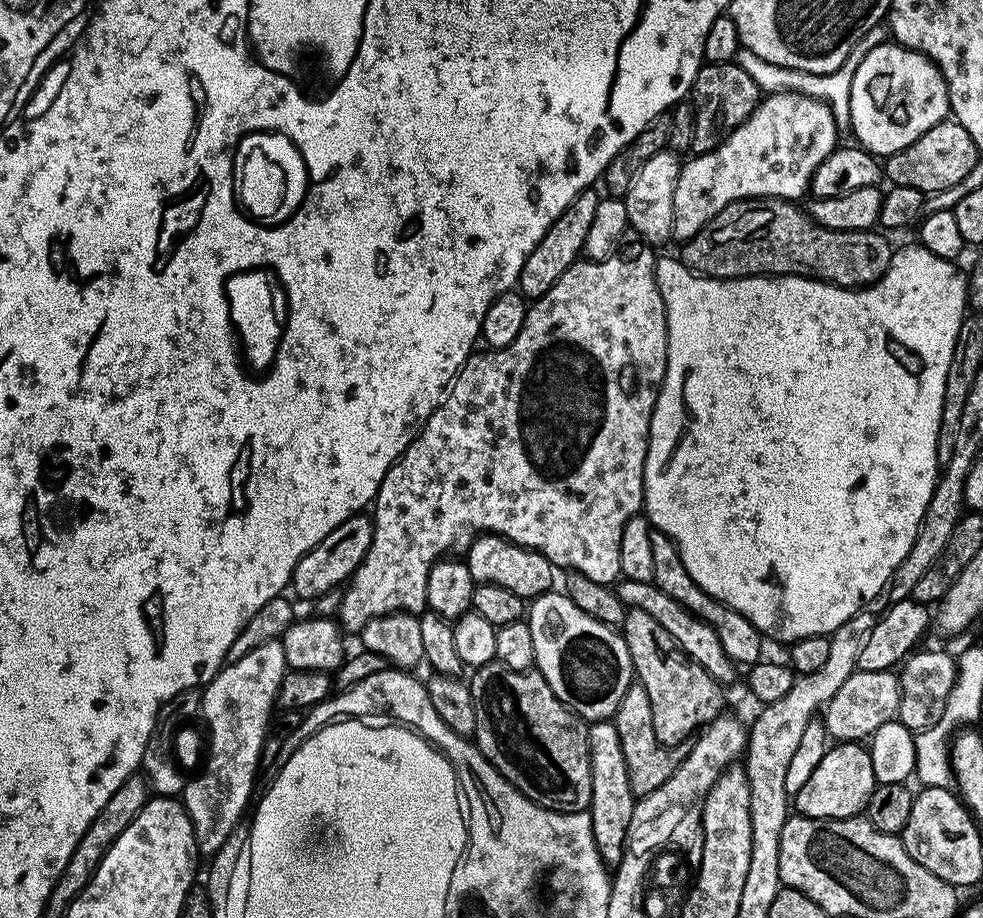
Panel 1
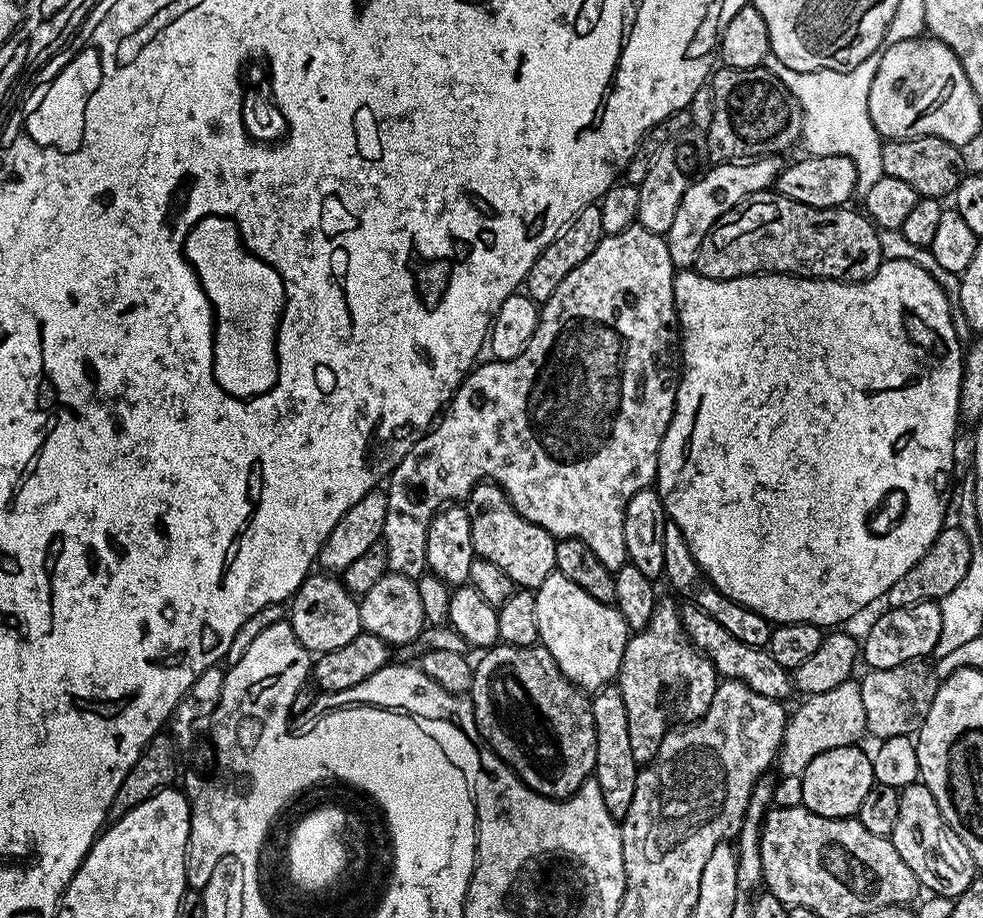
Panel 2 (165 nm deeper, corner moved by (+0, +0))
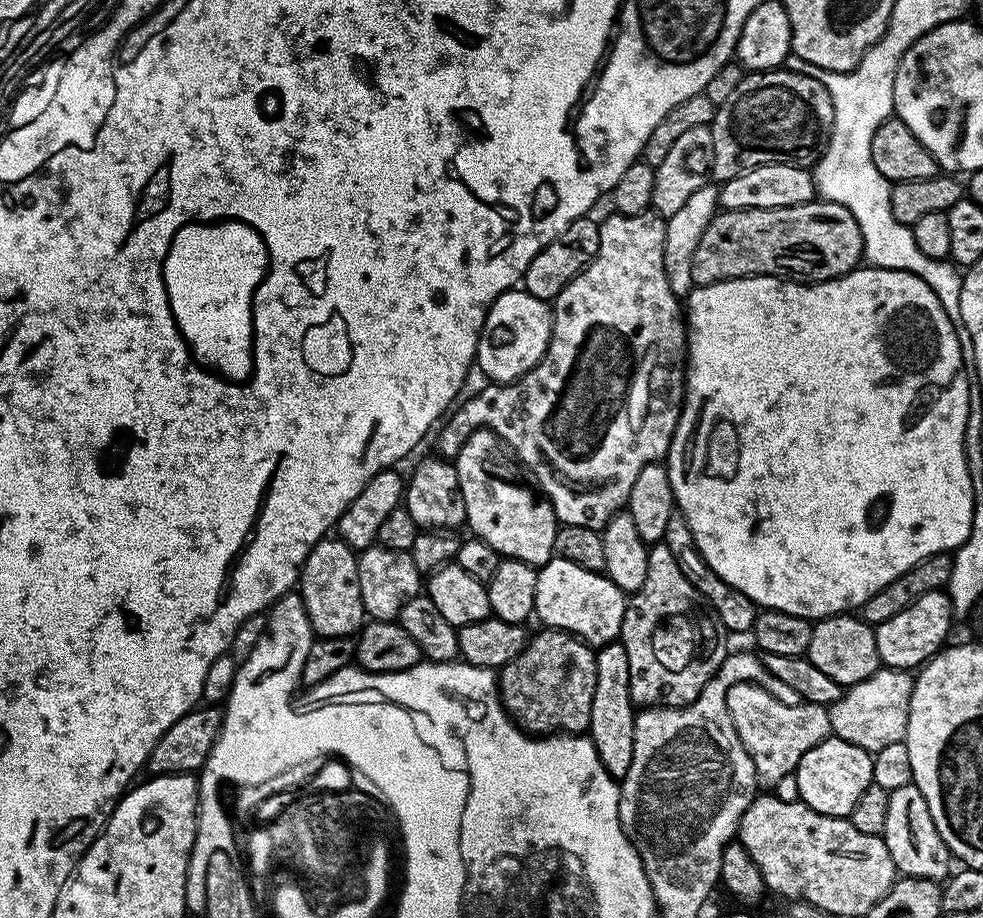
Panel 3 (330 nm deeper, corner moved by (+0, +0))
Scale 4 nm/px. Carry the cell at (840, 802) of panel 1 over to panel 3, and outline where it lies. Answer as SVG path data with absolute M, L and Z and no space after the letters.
M829 735L828 739L818 742L798 762L795 775L798 782L799 799L818 814L827 816L851 817L858 798L872 782L873 753L865 748L854 746L850 742Z

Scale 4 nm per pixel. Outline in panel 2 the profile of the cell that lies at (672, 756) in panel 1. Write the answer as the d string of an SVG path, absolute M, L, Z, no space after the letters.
M657 599L656 609L645 628L629 635L628 645L622 654L622 666L618 677L618 687L622 694L622 702L626 702L626 726L630 734L630 751L634 753L634 762L638 765L649 764L658 754L658 746L662 746L662 738L670 730L667 724L668 712L664 709L664 684L692 684L692 716L699 718L714 702L714 694L718 677L716 668L696 651L688 639L686 630L680 621L680 609L675 599Z

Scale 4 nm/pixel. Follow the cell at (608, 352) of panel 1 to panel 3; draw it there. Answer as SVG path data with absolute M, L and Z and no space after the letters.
M651 211L637 216L611 215L600 224L598 254L564 287L562 294L558 294L551 305L552 333L543 358L519 380L511 380L508 384L485 383L485 388L477 396L470 397L464 405L461 403L443 421L444 429L441 430L440 437L436 440L437 446L440 447L439 455L444 458L454 458L466 442L466 438L470 438L470 434L474 434L480 428L490 428L497 441L505 445L508 443L512 447L513 454L526 467L532 468L537 482L540 483L539 491L543 499L549 500L552 504L554 514L561 525L586 526L597 530L603 529L604 525L627 505L630 489L634 487L640 471L647 464L663 461L667 457L668 448L672 445L672 439L680 421L680 410L686 391L686 345L688 342L686 316L682 311L681 297L676 296L674 290L670 290L670 282L666 282L666 270L662 266L665 221Z

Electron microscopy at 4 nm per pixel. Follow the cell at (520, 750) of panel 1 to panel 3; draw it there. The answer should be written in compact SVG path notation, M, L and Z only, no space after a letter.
M547 626L529 639L527 646L498 672L500 702L509 717L528 734L584 734L590 726L590 706L594 706L596 681L596 652L579 636Z

